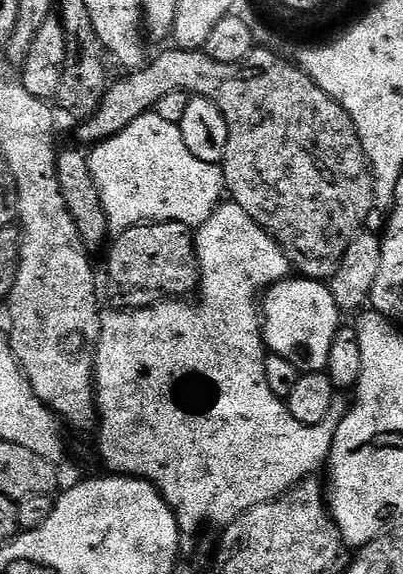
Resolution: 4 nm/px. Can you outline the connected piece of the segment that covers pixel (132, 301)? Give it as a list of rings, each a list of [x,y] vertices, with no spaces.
[[[146,222],[144,226],[127,228],[112,242],[108,247],[109,282],[122,307],[142,310],[156,302],[184,299],[198,289],[201,269],[197,266],[197,244],[190,227],[178,222]]]

